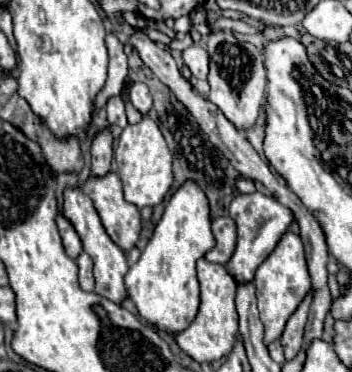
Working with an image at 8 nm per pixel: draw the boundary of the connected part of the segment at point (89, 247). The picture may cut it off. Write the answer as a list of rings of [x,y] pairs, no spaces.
[[[67,188],[65,190],[65,202],[63,202],[63,214],[65,218],[75,226],[77,234],[81,236],[83,242],[83,250],[93,258],[93,276],[95,276],[95,292],[103,294],[105,298],[109,298],[115,304],[121,304],[127,298],[127,290],[123,284],[123,276],[129,270],[129,264],[125,268],[125,252],[109,238],[109,234],[105,232],[99,214],[91,202],[91,198],[87,198],[87,194],[83,194],[79,188]]]

